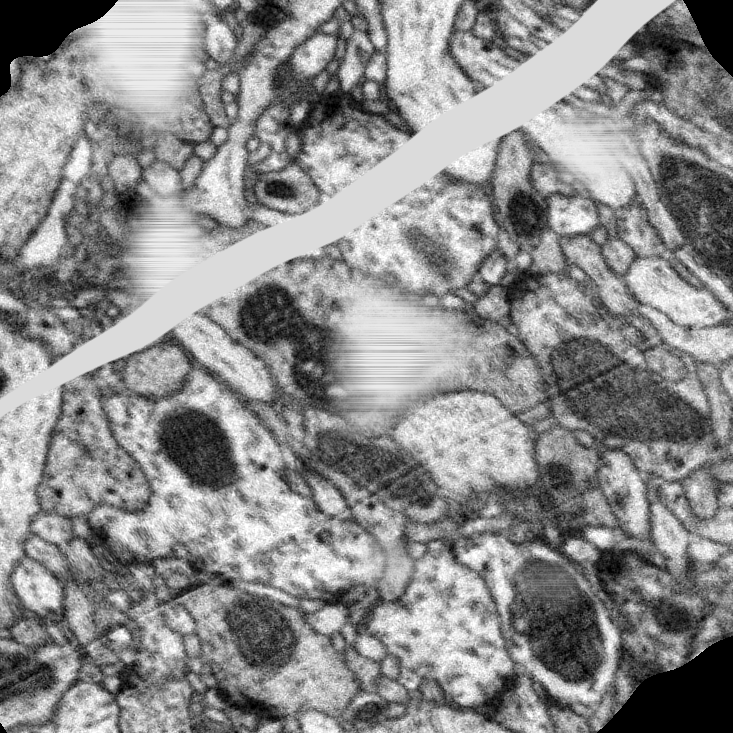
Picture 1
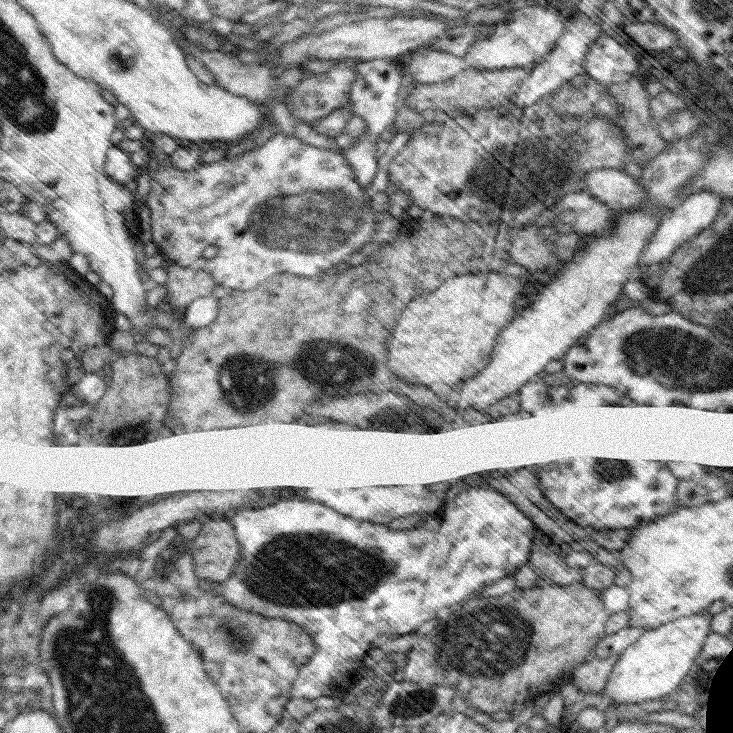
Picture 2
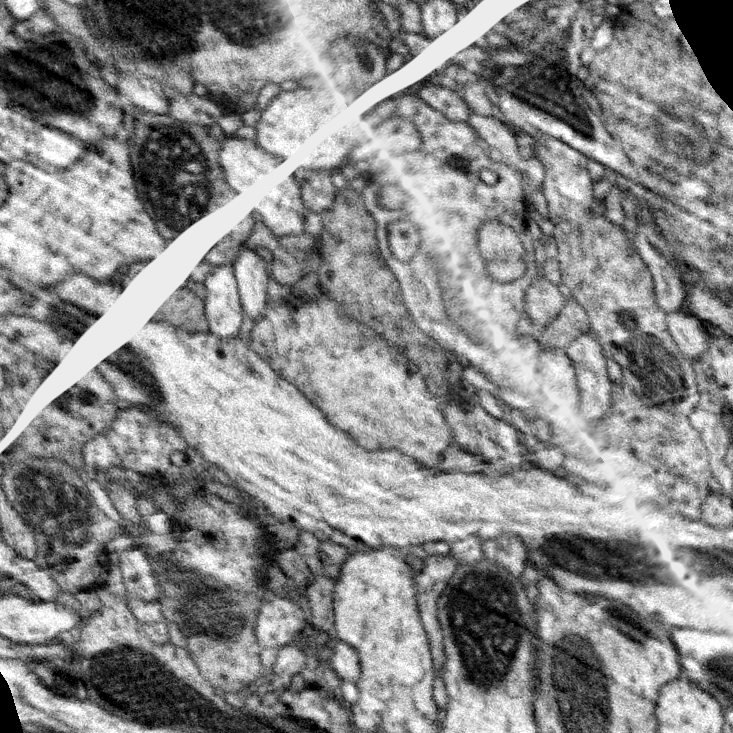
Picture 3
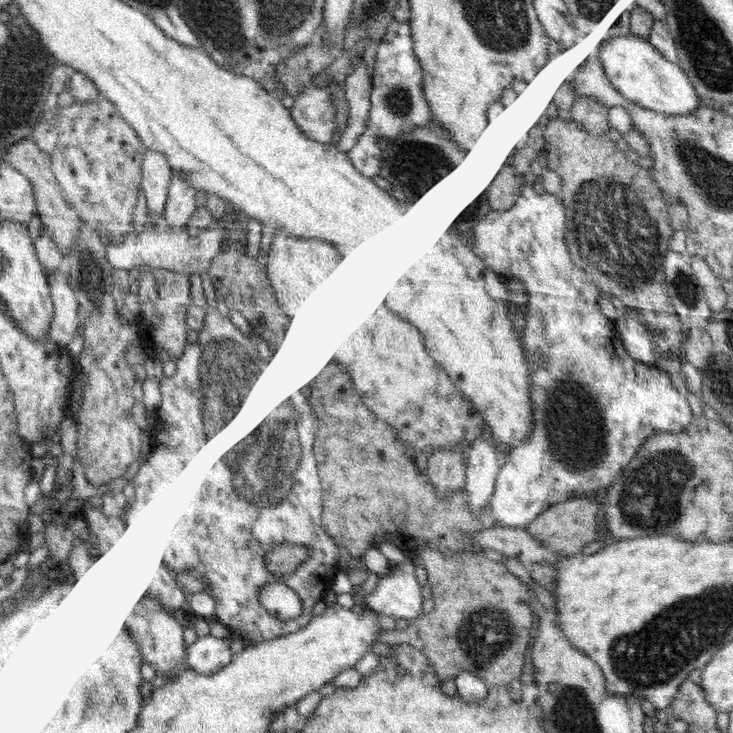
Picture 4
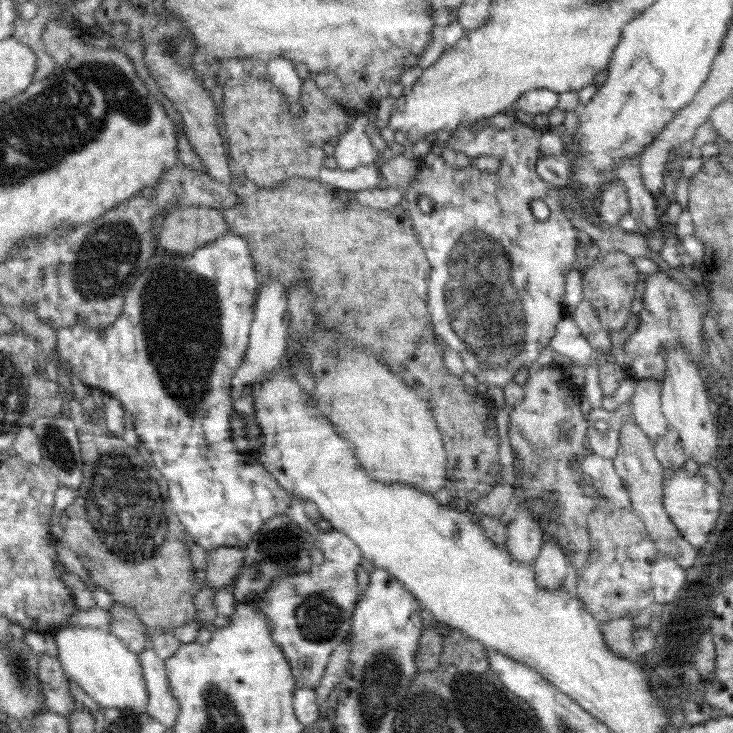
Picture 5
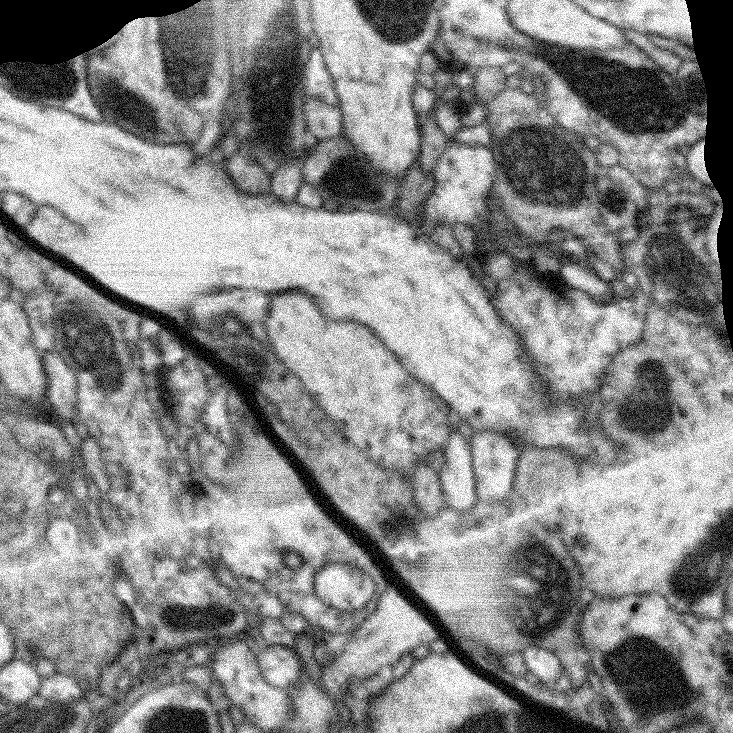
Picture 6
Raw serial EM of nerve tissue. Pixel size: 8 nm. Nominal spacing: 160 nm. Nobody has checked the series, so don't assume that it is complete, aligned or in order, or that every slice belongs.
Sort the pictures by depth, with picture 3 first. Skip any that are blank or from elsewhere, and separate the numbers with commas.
3, 6, 4, 5, 2, 1

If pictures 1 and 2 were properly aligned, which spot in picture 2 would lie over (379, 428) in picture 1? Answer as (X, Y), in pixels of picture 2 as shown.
(407, 375)

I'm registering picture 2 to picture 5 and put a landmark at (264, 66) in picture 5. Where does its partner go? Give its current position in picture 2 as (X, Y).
(57, 415)

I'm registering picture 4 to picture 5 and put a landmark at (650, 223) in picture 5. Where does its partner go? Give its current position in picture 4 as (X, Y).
(68, 498)

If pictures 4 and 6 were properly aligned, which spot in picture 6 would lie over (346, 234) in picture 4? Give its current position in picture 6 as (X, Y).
(316, 271)

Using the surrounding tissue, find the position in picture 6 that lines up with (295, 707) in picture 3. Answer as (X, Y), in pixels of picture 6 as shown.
(470, 61)

